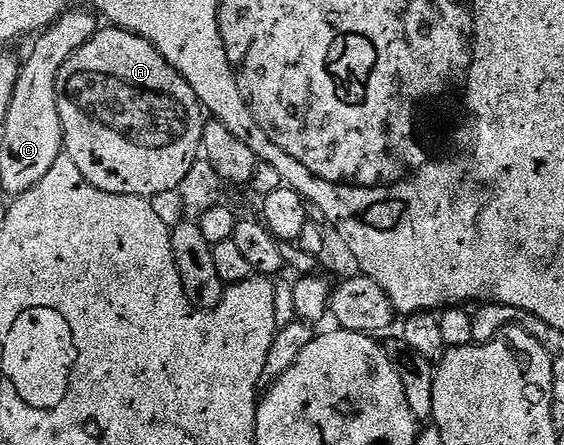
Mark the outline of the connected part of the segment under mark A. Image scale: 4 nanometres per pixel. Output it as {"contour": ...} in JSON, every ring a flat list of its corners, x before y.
{"contour":[[103,28,95,32,93,39,89,39,89,43,85,43,85,47,81,47,72,55,69,63,65,63,65,67,61,67,61,75,57,75,57,115,61,115,65,156,73,159,73,163,77,163,77,171,81,171,81,175,85,175,88,183,106,193,150,199,162,192,178,190,179,184,185,179,185,175,189,175,189,167,193,167,193,163,200,160,203,147,205,110,199,104,193,87,189,87,189,83,185,83,182,75,153,48,149,41,139,37,136,33,130,33,128,29]]}

